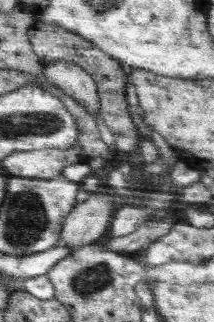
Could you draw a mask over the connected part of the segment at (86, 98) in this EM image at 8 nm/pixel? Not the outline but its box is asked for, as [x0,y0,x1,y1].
[43,60,101,117]

